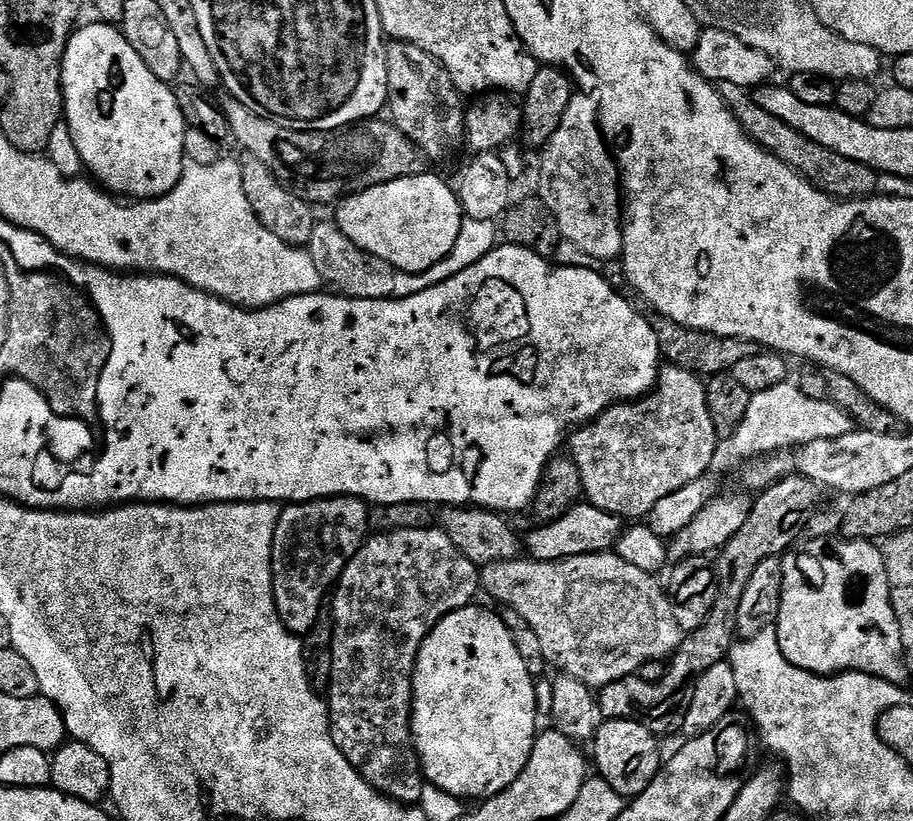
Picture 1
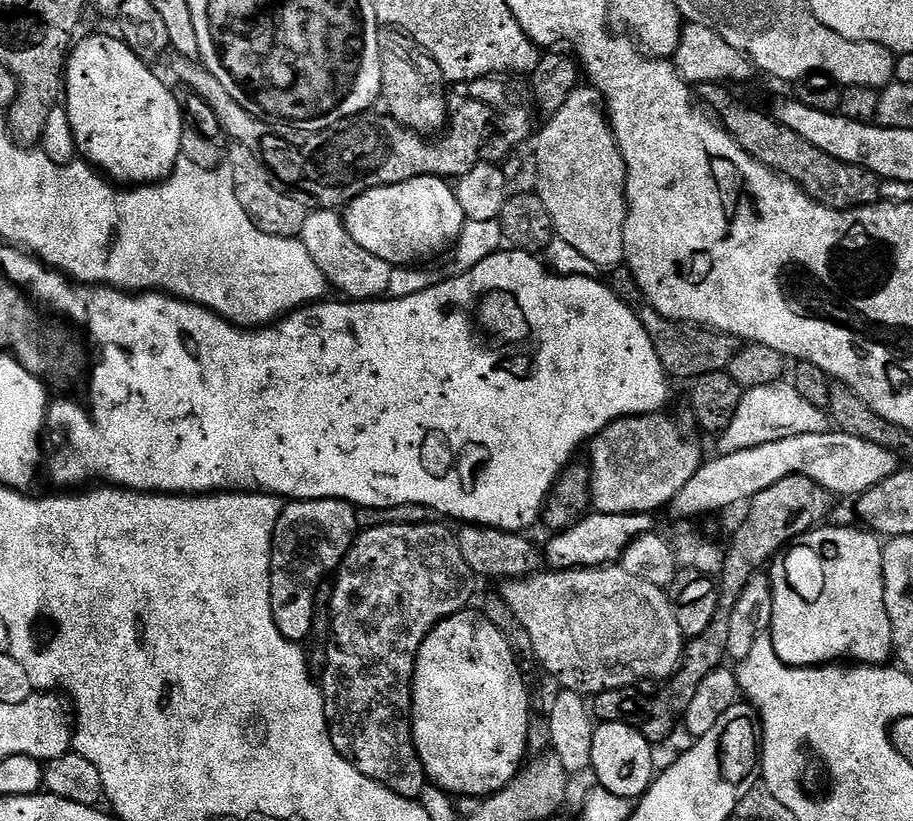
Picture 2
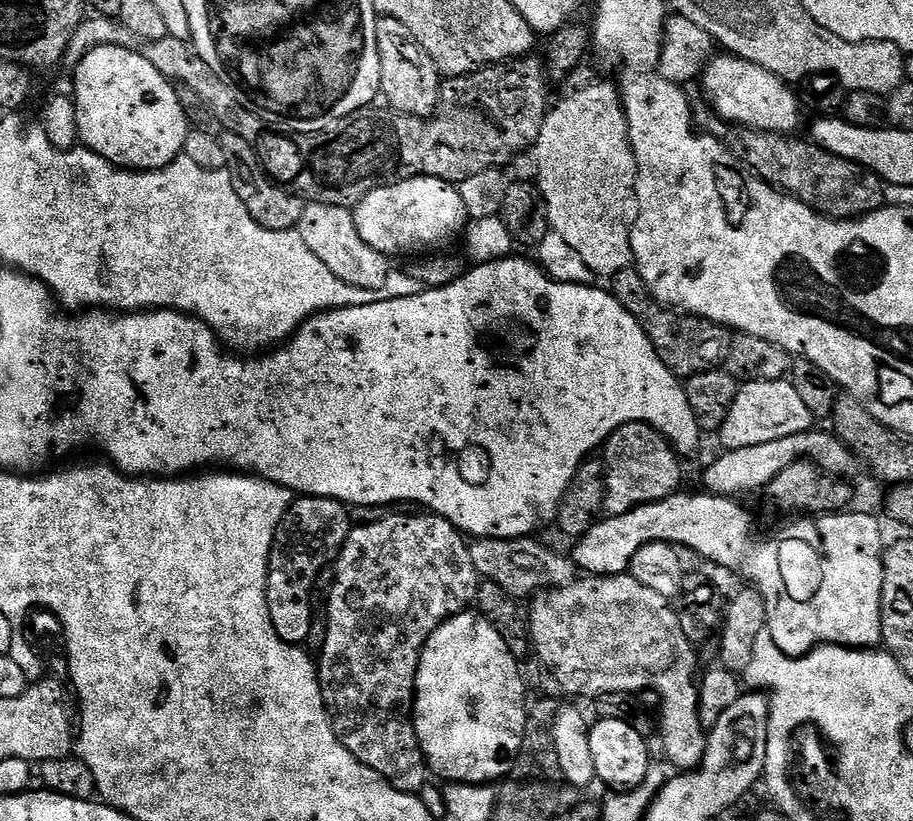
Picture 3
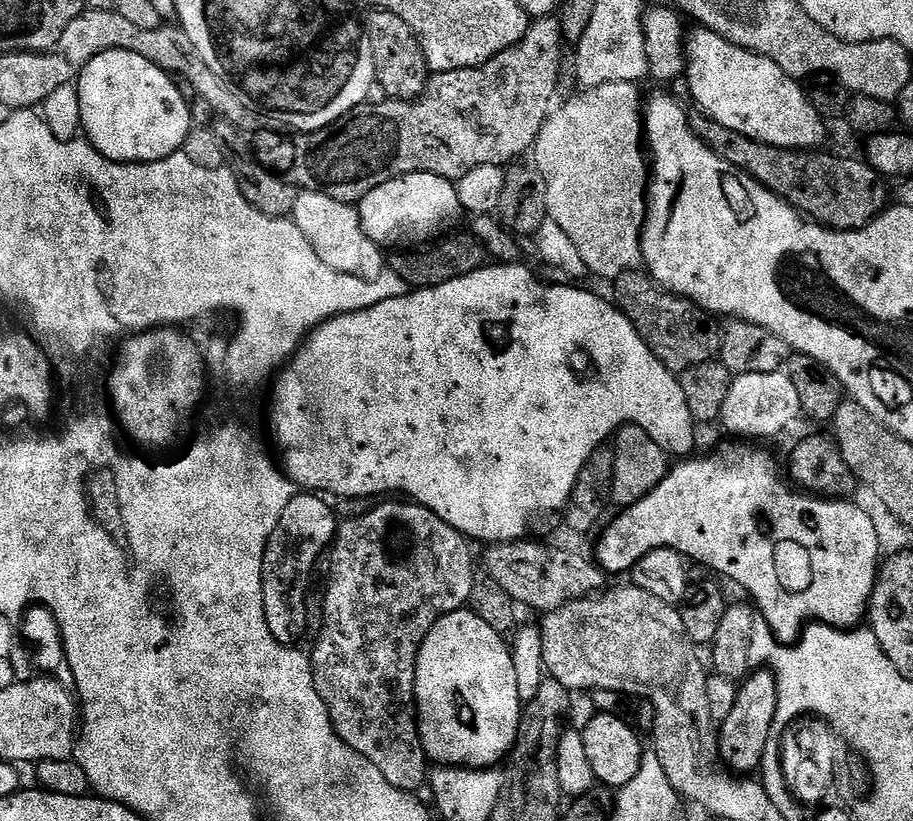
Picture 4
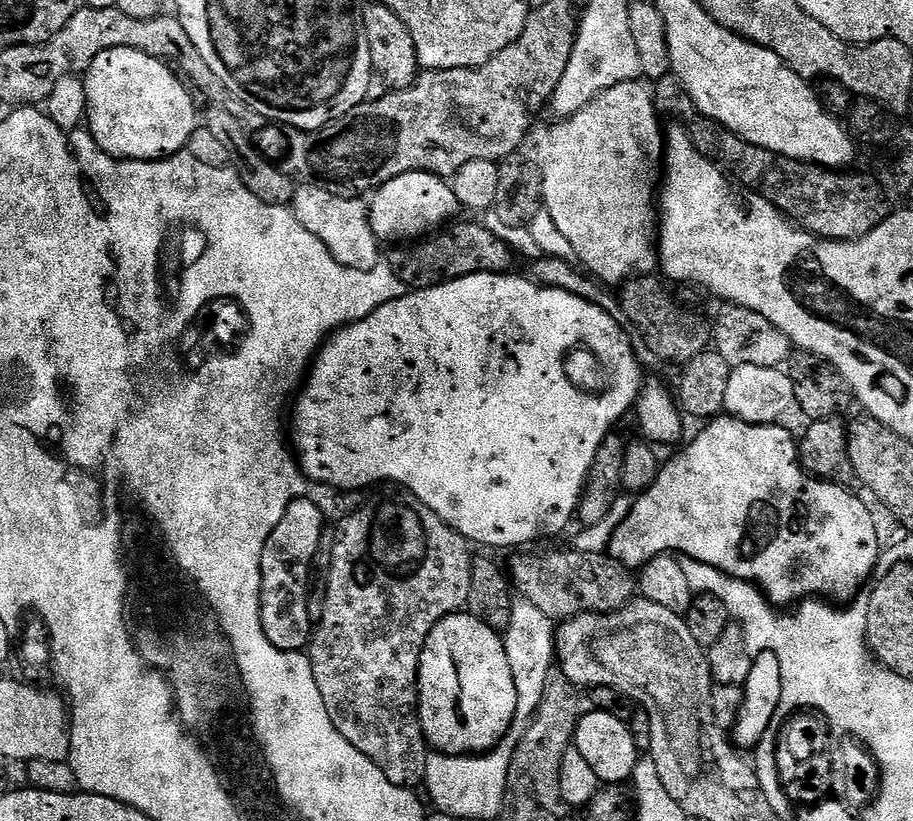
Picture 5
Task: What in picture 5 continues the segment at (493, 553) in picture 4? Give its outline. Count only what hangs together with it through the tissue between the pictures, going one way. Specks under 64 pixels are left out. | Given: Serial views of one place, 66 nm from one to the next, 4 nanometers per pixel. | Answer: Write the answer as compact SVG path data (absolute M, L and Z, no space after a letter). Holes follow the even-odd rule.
M544 552L541 556L516 556L510 568L510 584L525 601L533 604L546 618L554 622L563 622L580 616L583 612L617 612L634 599L638 584L633 573L626 570L617 560L603 552Z

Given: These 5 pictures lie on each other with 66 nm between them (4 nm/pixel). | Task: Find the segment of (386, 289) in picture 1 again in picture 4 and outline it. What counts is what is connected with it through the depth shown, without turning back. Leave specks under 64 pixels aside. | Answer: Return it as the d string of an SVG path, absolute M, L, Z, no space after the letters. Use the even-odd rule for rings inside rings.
M304 190L297 195L291 219L295 220L298 230L306 234L306 242L314 246L314 254L318 254L318 258L322 258L330 270L338 270L338 274L350 274L363 280L377 280L386 270L385 249L375 244L366 230L362 230L360 209L356 204L338 202L338 198Z

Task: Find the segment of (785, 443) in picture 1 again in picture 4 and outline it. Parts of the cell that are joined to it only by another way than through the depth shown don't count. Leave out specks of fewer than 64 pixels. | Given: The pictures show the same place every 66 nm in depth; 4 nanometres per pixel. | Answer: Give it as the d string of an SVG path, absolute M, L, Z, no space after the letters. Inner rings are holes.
M781 370L770 374L736 376L732 381L730 394L726 396L726 402L720 411L719 423L724 424L726 431L736 435L733 437L764 442L760 440L786 431L796 419L801 419L801 416L798 390L794 390L794 382L790 382L787 371Z

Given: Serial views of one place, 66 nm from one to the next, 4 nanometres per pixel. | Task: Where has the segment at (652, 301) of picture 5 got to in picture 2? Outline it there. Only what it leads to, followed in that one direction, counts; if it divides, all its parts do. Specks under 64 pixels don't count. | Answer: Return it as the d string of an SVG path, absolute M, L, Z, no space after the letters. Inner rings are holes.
M620 266L611 273L610 287L614 295L623 298L629 305L635 306L637 318L642 322L646 334L650 334L650 342L654 342L654 350L658 350L658 358L662 362L664 371L669 377L685 382L691 382L697 376L705 376L711 372L722 372L727 369L729 362L739 354L742 344L735 336L709 330L703 326L685 324L678 320L668 320L658 310L651 308L647 302L641 302L642 297L636 281L632 279L632 272L626 266Z

